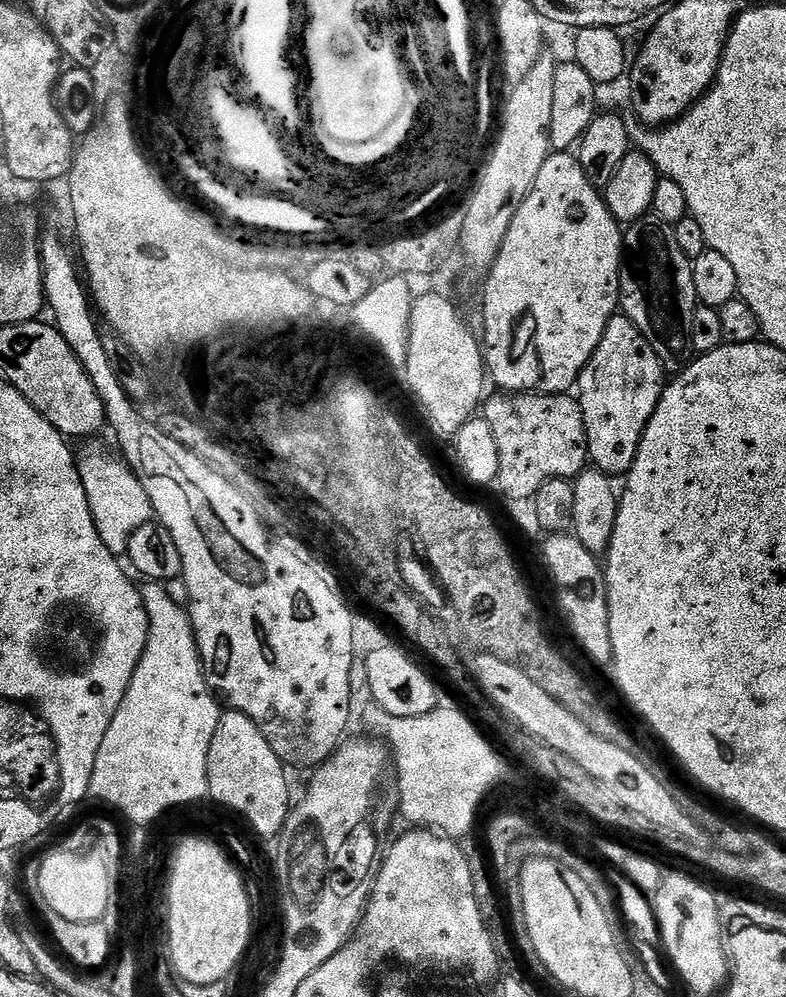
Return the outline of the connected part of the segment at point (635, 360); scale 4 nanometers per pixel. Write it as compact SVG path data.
M617 314L608 321L602 342L590 362L580 371L578 399L584 415L588 458L591 467L609 478L627 477L634 466L642 434L654 418L654 410L666 387L666 373L654 346L630 318Z

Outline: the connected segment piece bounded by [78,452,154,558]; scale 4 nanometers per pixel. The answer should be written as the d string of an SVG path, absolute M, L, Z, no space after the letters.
M96 452L93 456L81 455L78 463L82 486L86 490L86 502L90 502L90 514L96 523L98 538L106 542L106 550L120 558L127 553L134 530L153 523L154 513L146 490L142 490L142 482L127 464L116 460Z

